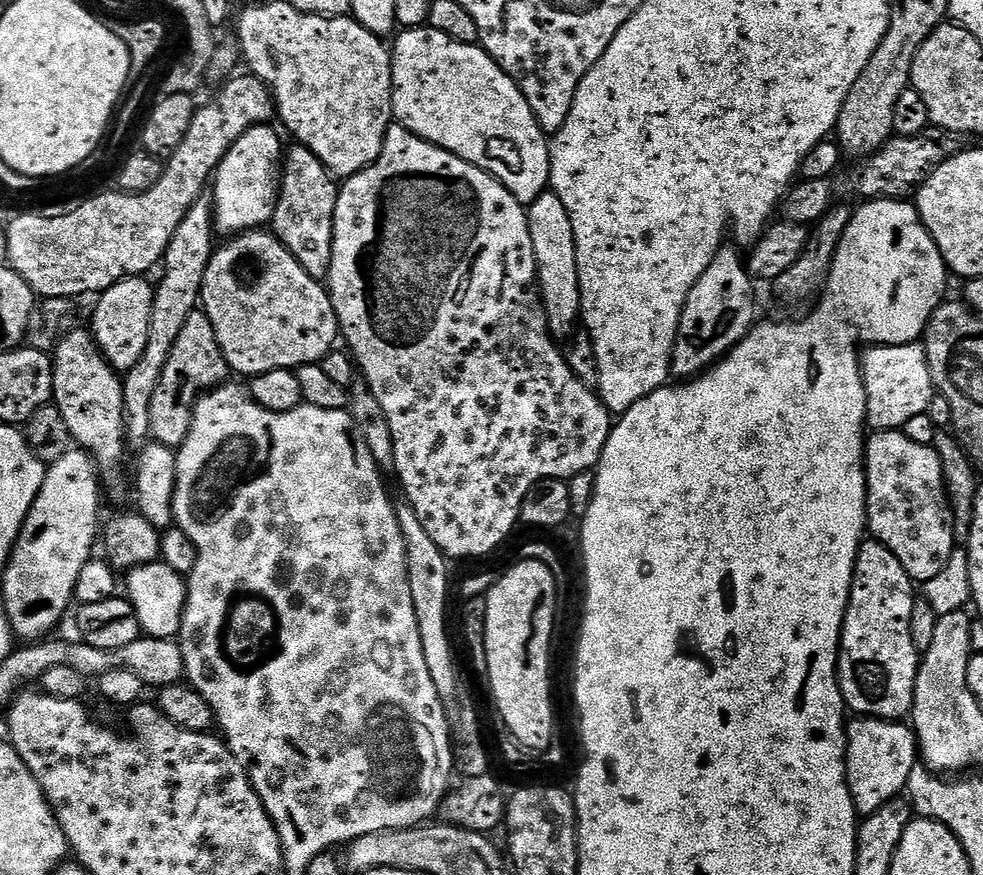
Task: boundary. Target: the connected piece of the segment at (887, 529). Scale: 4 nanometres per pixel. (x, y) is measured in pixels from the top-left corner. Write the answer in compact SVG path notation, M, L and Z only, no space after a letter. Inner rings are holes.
M900 430L877 431L866 440L864 473L868 476L867 531L871 539L887 545L913 582L942 574L957 543L942 462L933 445L910 442Z

